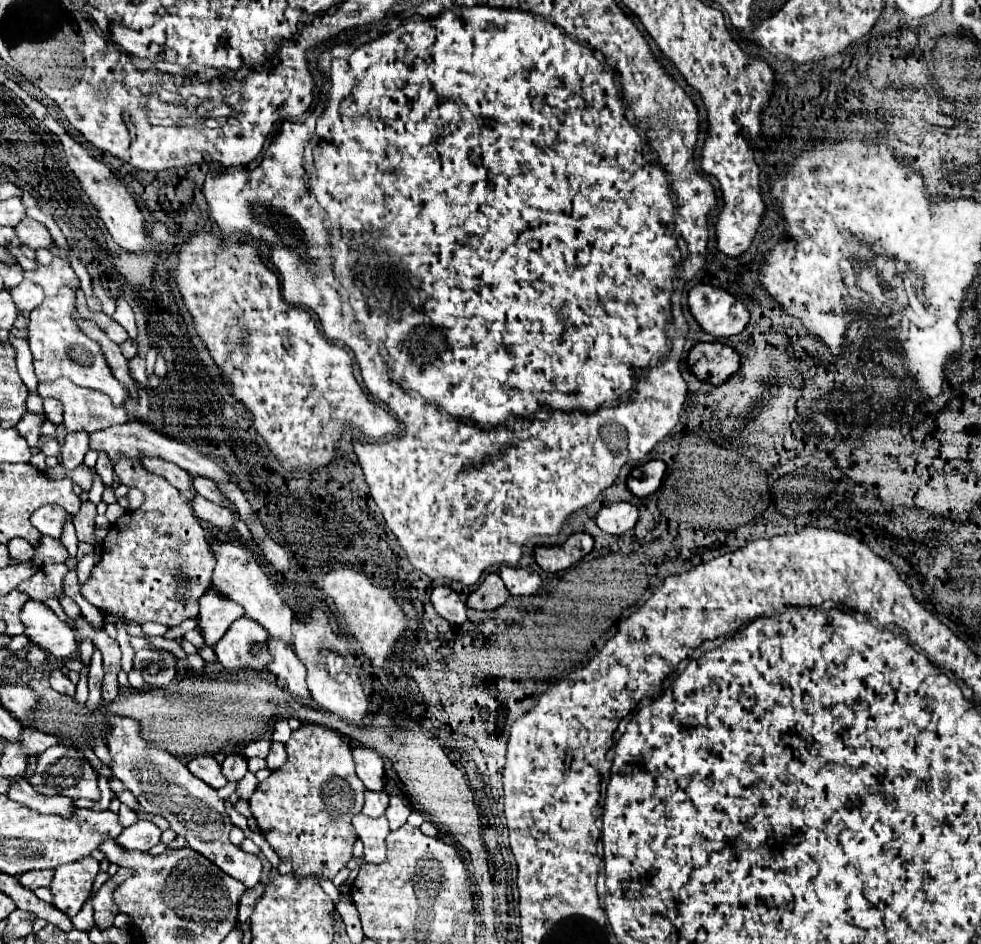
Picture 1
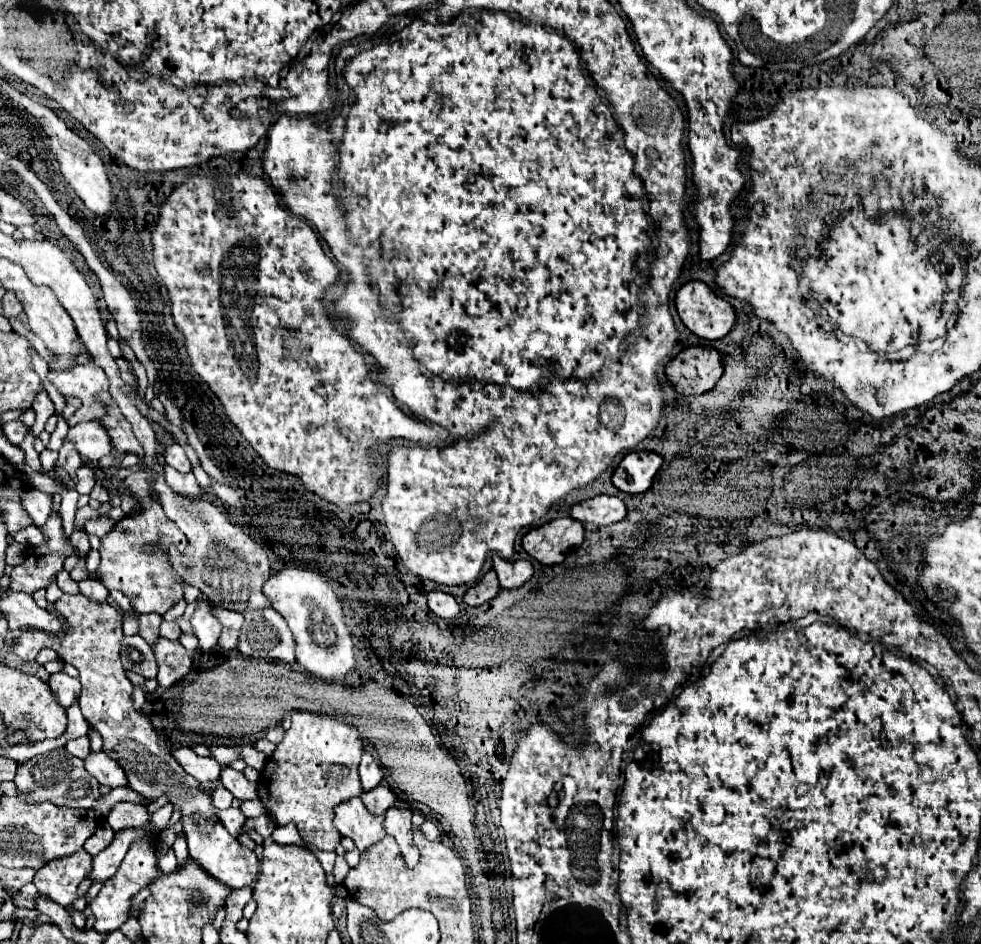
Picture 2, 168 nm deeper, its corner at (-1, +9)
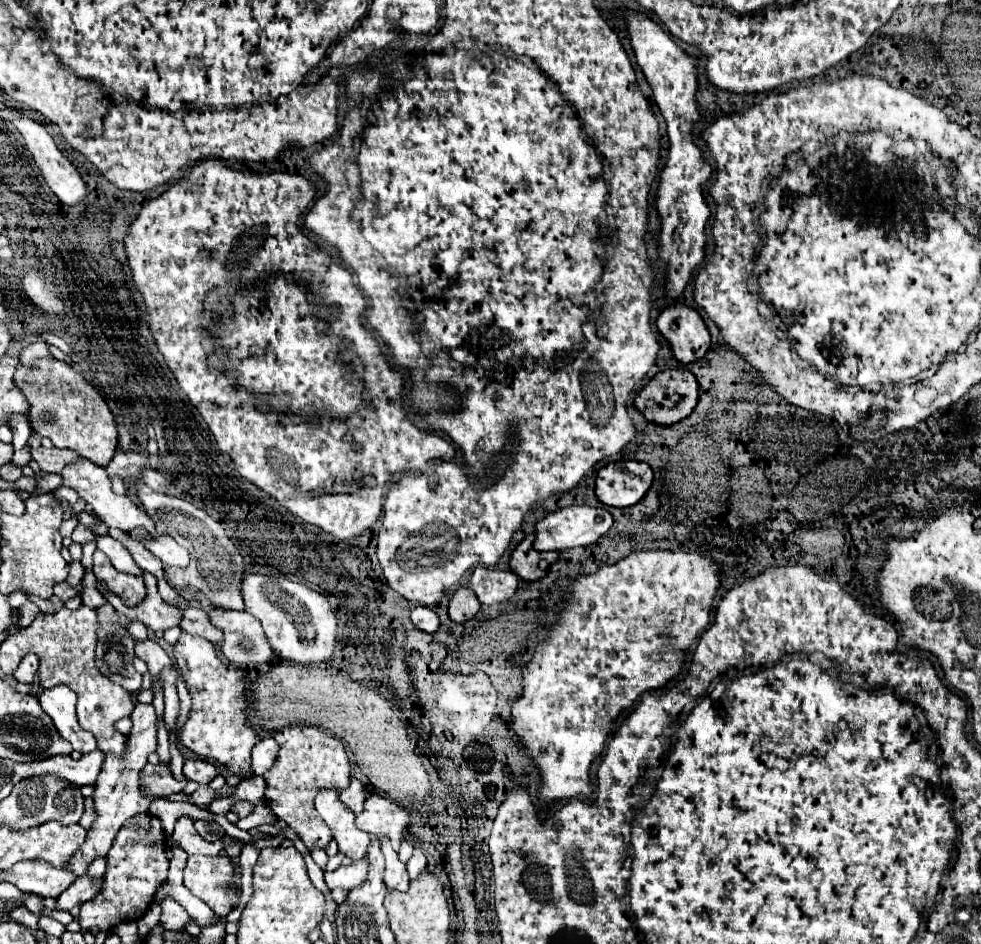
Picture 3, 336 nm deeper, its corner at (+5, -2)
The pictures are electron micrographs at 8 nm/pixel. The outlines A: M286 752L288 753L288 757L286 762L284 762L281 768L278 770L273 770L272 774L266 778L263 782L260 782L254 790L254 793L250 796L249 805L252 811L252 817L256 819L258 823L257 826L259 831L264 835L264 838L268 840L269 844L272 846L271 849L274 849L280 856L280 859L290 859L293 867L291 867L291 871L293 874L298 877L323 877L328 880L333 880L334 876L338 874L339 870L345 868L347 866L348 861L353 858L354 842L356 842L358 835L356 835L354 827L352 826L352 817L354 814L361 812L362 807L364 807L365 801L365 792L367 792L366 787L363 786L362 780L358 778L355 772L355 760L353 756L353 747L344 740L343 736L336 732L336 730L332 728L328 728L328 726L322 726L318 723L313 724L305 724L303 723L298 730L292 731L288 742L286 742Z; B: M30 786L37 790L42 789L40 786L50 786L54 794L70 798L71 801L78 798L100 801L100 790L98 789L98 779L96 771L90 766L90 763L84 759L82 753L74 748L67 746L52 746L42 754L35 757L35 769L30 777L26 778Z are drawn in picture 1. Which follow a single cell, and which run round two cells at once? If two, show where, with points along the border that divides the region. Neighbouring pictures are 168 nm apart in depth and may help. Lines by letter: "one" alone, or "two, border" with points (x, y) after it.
A: one
B: one

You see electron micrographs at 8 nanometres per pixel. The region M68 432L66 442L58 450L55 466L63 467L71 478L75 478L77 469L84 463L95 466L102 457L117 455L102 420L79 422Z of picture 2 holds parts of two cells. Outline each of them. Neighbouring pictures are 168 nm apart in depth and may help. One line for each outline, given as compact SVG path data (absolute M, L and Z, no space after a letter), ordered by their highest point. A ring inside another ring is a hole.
M102 420L79 422L71 426L68 432L66 442L76 446L76 452L79 452L85 463L95 466L102 457L117 455Z
M65 442L58 453L59 456L55 466L63 467L71 478L75 478L77 469L85 463L79 452L76 452L76 446L72 442Z

